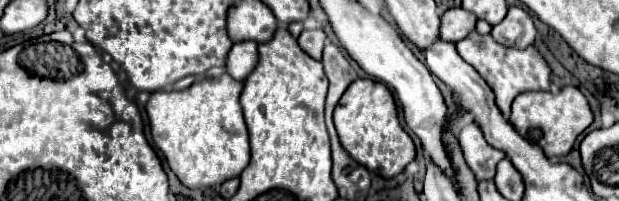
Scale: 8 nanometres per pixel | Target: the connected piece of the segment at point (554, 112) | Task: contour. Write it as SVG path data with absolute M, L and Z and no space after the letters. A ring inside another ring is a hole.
M564 86L558 94L552 92L522 92L512 102L512 116L510 124L516 128L516 132L530 144L536 144L544 150L548 158L552 156L566 156L578 134L582 134L590 124L594 116L588 106L586 96L576 86Z

